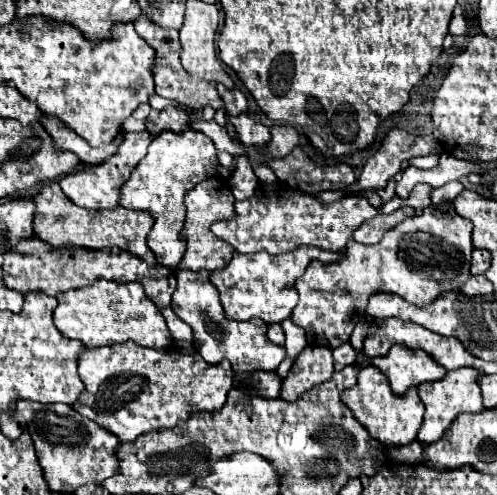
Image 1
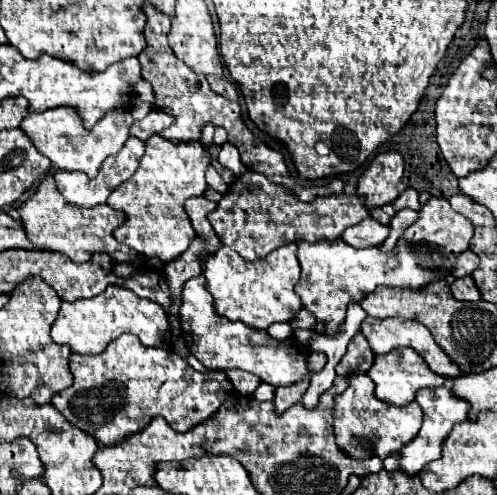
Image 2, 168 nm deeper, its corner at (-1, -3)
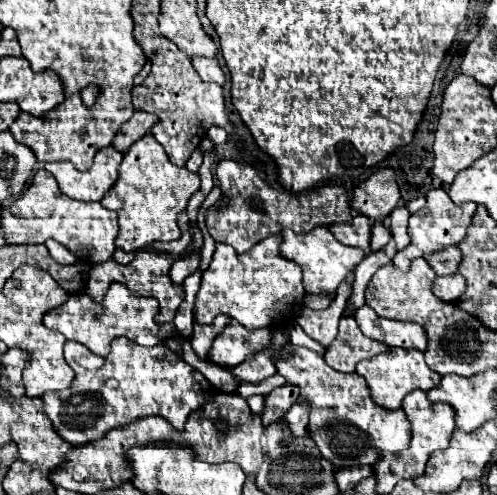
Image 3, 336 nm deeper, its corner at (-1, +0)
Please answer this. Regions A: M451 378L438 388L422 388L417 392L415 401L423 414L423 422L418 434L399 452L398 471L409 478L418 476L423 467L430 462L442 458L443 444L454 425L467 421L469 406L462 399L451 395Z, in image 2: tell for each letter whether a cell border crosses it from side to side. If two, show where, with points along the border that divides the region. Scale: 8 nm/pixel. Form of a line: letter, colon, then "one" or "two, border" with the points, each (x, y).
A: one

